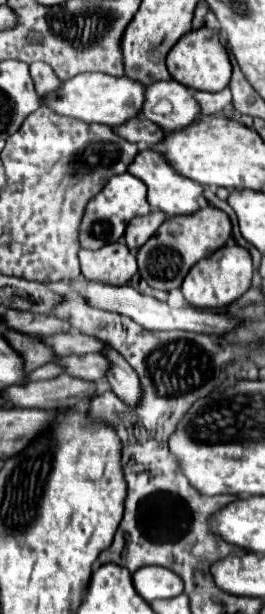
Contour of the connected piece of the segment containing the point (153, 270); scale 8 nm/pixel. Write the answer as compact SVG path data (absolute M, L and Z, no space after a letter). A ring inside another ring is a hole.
M213 206L199 208L193 214L171 216L161 224L161 228L139 248L137 264L141 278L155 290L175 290L183 284L183 278L193 264L211 256L217 248L225 246L231 236L231 220L225 212Z

